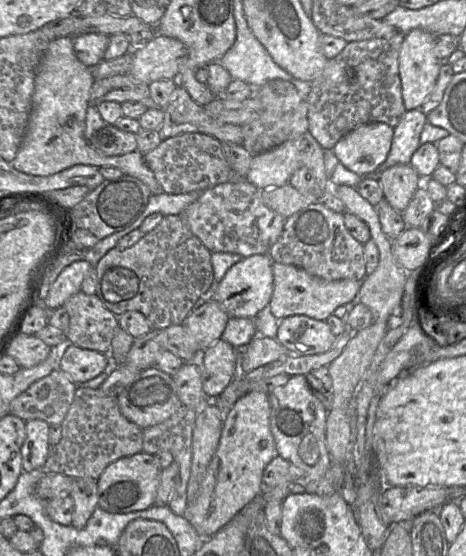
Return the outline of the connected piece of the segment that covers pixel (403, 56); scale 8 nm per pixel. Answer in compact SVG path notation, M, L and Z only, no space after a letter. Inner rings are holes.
M421 29L404 35L398 67L406 111L420 109L434 89L441 65L434 55L436 39L437 36Z

